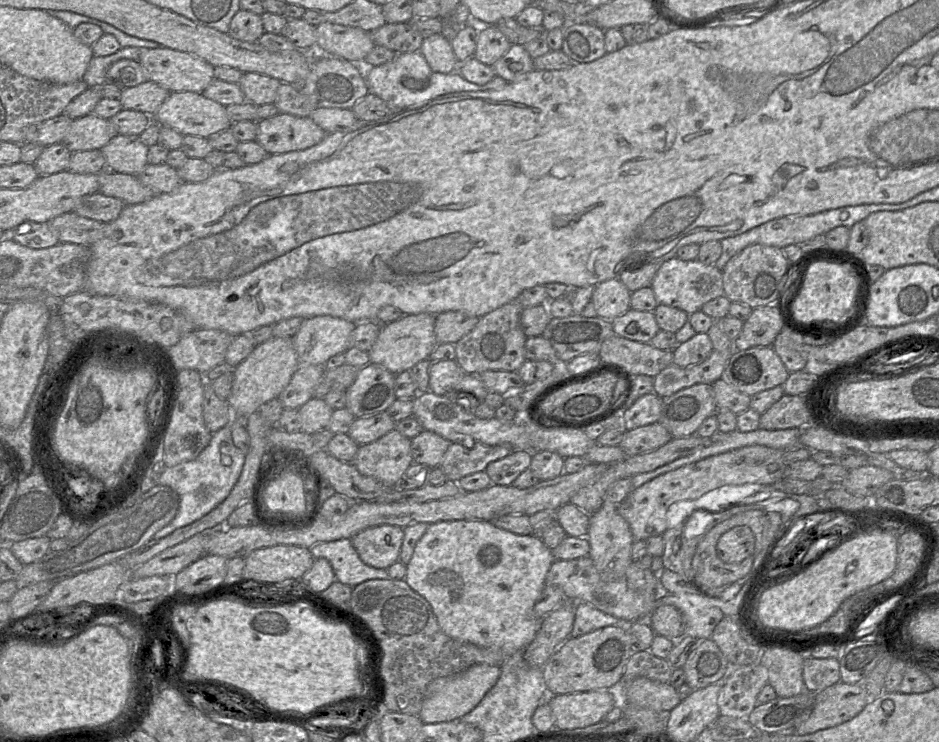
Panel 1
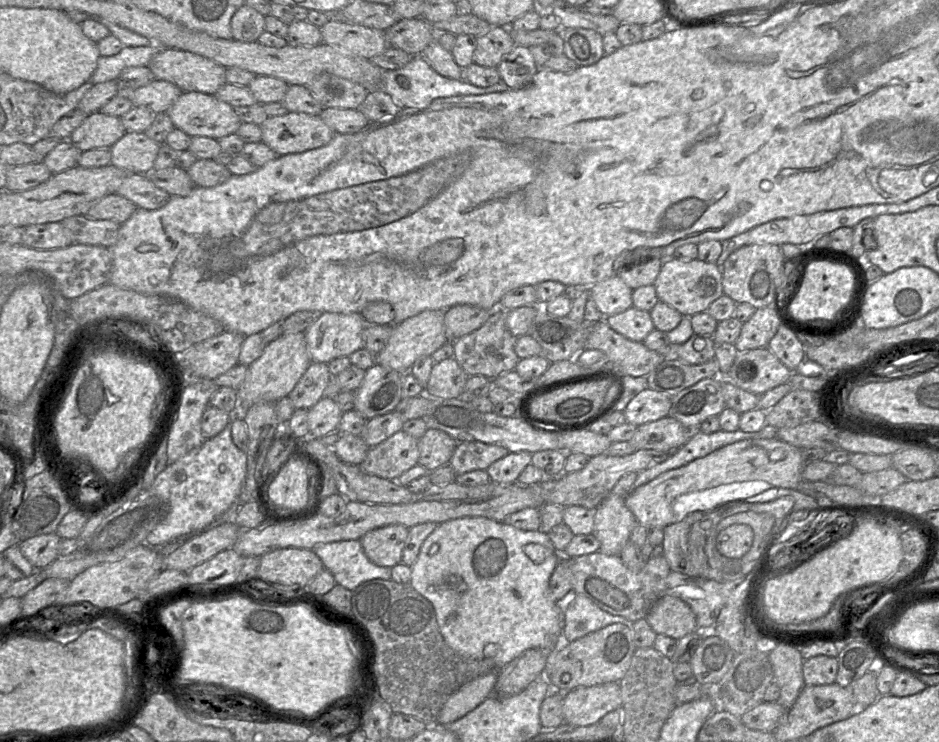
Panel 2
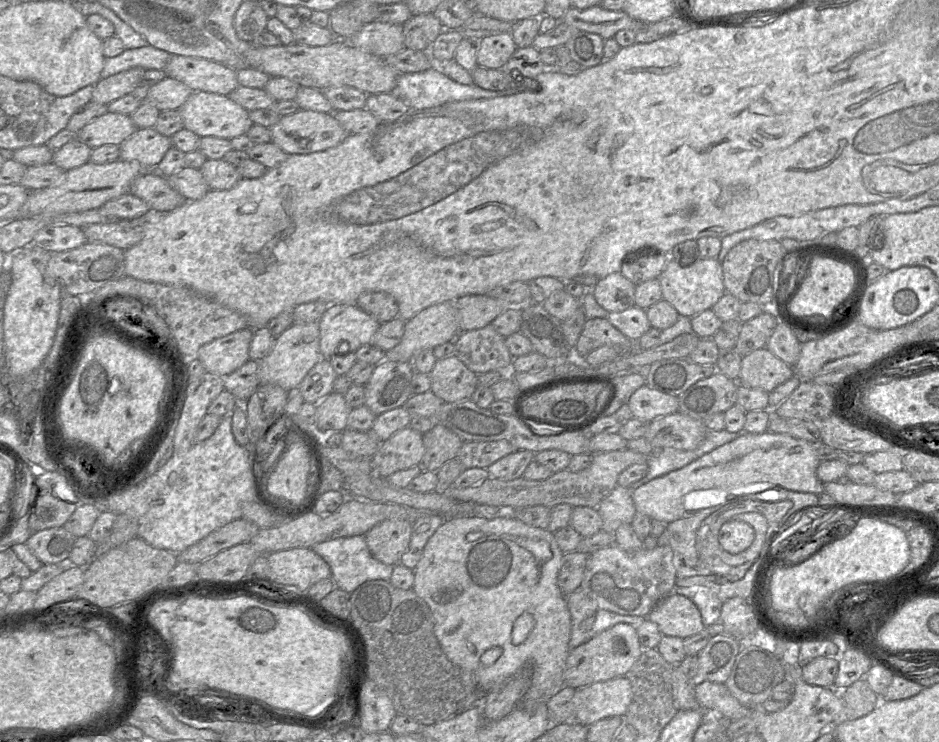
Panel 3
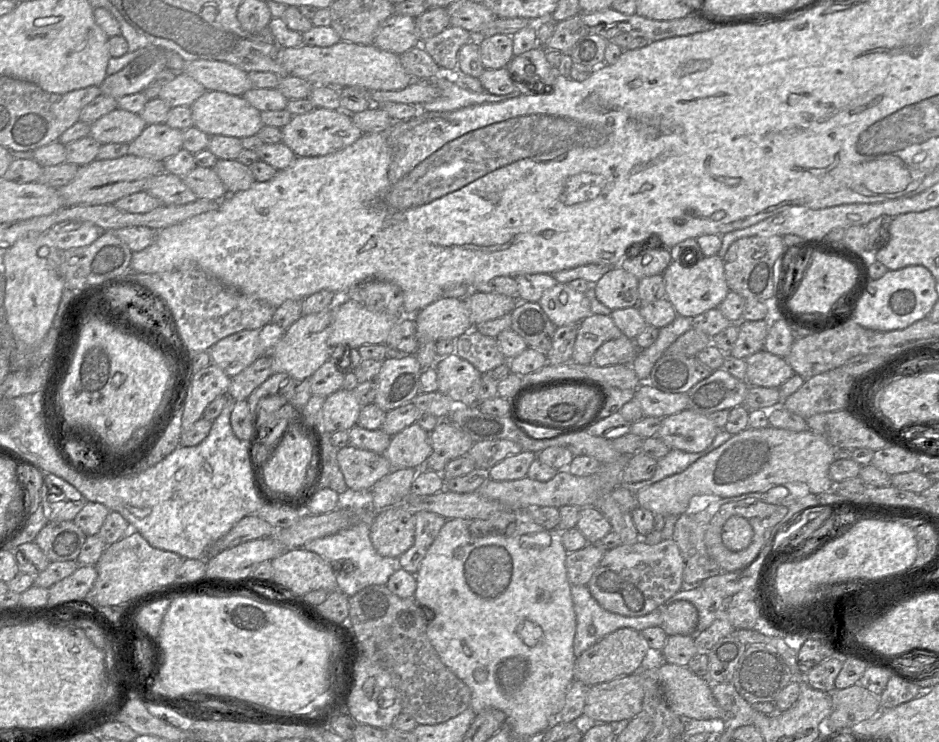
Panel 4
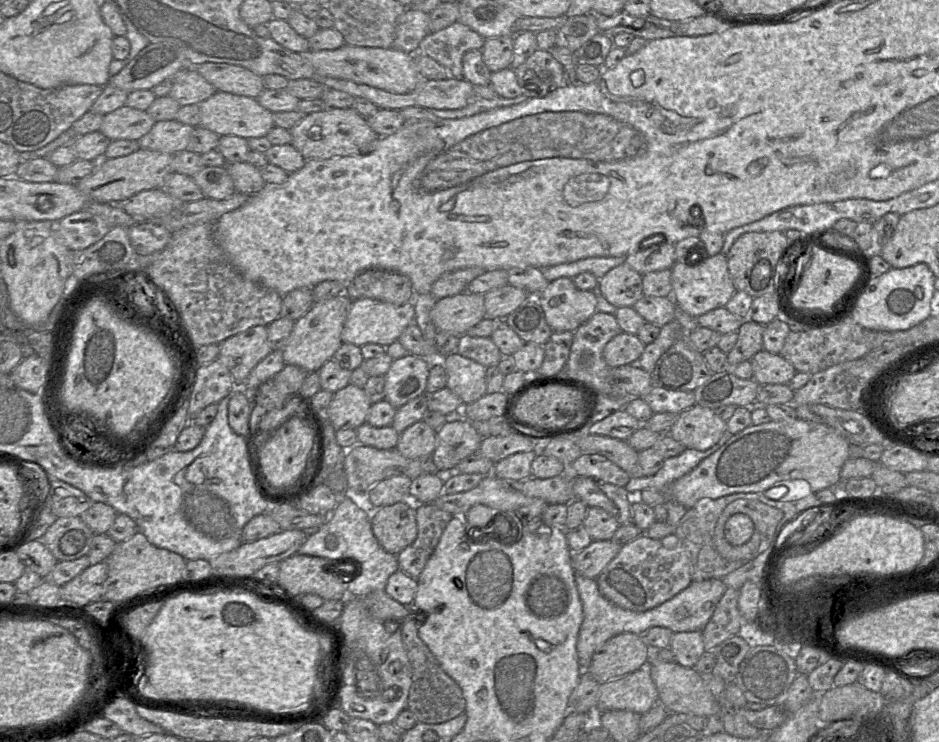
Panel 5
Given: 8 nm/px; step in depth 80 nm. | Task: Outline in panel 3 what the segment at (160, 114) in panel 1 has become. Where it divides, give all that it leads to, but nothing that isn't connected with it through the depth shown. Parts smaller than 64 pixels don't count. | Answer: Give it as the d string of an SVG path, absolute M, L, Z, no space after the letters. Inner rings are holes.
M196 91L178 109L184 122L184 128L200 137L216 136L233 139L244 135L254 124L249 111L234 102L229 96L216 93Z

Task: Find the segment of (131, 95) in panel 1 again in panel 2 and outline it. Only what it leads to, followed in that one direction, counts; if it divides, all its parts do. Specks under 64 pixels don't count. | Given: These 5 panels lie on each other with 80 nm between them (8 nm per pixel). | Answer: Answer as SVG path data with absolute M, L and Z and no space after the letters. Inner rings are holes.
M155 79L135 89L131 101L134 107L144 107L158 114L168 111L182 93L173 83Z

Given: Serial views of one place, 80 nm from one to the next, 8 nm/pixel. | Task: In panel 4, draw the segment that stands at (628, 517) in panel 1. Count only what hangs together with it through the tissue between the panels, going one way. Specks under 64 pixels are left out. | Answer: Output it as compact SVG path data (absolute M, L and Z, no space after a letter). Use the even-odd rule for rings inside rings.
M767 426L764 428L746 428L732 435L720 447L701 457L686 470L640 489L636 494L637 504L653 514L682 515L688 509L690 500L695 495L716 495L721 498L739 496L744 493L768 492L776 485L802 482L808 485L810 491L818 495L833 491L834 482L829 476L830 465L835 461L835 448L822 436L813 431L796 432L787 429Z

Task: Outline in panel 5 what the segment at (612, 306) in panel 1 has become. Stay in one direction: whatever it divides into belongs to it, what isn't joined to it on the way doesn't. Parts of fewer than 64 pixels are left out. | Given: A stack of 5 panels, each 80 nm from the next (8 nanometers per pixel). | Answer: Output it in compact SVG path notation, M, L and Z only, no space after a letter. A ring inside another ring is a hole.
M623 263L599 279L598 288L603 297L616 307L633 307L643 296L642 276Z

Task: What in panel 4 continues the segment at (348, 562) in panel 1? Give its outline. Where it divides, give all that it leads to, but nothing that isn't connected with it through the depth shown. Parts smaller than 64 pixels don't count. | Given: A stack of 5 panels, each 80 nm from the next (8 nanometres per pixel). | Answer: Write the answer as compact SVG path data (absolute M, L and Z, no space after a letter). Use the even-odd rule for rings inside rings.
M360 522L348 529L323 538L307 542L302 548L315 552L326 559L336 570L338 589L348 597L371 585L386 585L389 577L397 569L397 559L381 556L373 547L370 539L370 526L368 522ZM352 561L353 571L346 572L340 564Z

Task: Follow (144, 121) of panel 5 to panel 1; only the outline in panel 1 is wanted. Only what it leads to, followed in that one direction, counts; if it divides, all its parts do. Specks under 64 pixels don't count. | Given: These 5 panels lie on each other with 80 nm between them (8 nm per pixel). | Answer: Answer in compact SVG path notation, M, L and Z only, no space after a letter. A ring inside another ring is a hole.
M90 113L72 121L61 143L71 152L100 150L116 135L109 119Z

